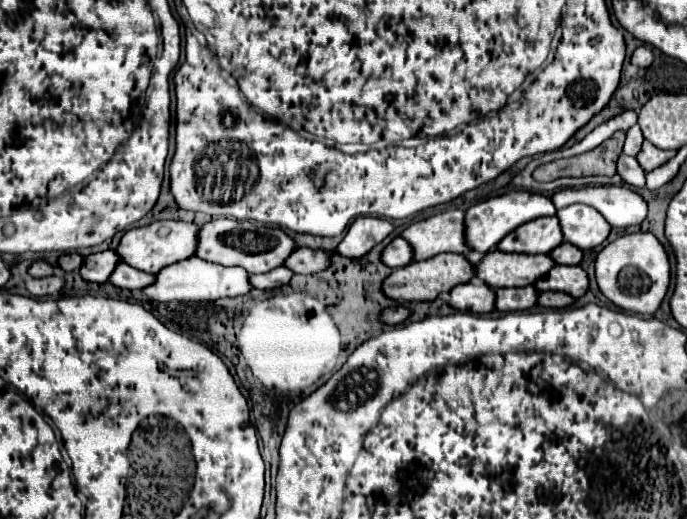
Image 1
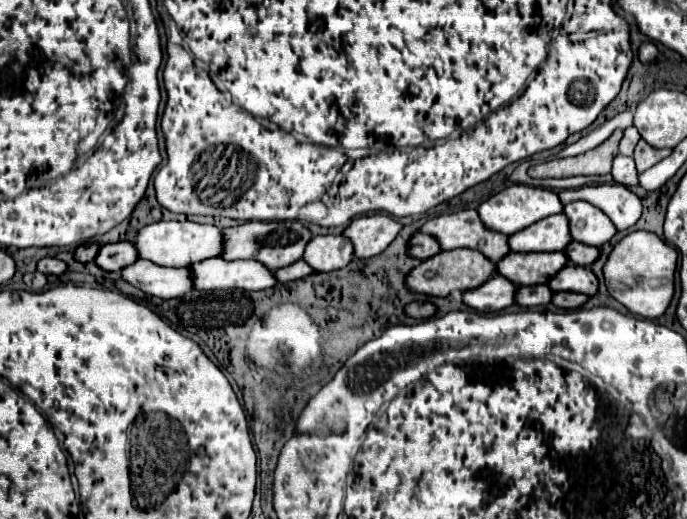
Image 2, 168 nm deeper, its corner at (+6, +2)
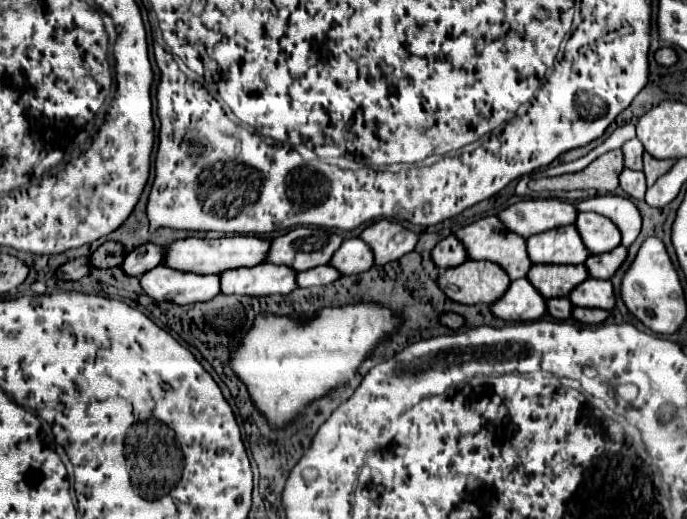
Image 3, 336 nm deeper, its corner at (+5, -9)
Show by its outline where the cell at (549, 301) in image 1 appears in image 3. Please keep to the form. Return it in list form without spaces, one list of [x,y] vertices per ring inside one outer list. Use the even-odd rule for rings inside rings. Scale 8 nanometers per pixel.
[[[573,307],[571,317],[573,317],[575,321],[581,321],[581,323],[597,325],[597,323],[603,323],[603,321],[609,317],[609,311],[605,311],[605,309],[583,309],[583,307]]]

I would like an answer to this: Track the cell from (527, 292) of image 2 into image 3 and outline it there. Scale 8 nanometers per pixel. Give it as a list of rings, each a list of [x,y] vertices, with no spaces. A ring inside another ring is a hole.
[[[555,297],[555,299],[547,299],[547,313],[555,319],[569,319],[569,311],[573,309],[573,305],[569,303],[569,299],[565,297]]]

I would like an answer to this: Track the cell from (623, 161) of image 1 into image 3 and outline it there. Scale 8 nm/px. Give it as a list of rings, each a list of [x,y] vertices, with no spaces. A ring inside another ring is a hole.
[[[623,169],[619,175],[619,187],[633,199],[643,199],[645,195],[645,175],[643,171]]]

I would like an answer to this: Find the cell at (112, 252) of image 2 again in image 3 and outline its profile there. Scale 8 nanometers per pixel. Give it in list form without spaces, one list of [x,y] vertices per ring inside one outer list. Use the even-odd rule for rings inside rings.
[[[145,243],[135,247],[131,253],[125,255],[121,269],[125,271],[125,275],[133,275],[133,277],[141,277],[145,271],[157,267],[161,263],[161,257],[165,257],[163,247]]]

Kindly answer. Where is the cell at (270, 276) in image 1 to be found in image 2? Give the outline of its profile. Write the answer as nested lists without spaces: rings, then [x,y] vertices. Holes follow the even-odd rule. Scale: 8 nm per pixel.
[[[298,260],[298,262],[294,262],[294,264],[286,266],[286,268],[276,270],[274,274],[276,274],[276,280],[278,280],[278,282],[292,282],[292,280],[304,278],[304,276],[308,276],[308,274],[312,274],[312,272],[314,272],[314,268],[312,268],[310,264],[306,264],[304,260]]]

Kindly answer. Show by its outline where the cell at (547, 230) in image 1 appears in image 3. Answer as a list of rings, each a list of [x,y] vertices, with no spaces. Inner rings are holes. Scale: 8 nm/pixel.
[[[565,225],[529,237],[527,255],[533,263],[583,263],[591,253],[585,251],[577,229]]]

